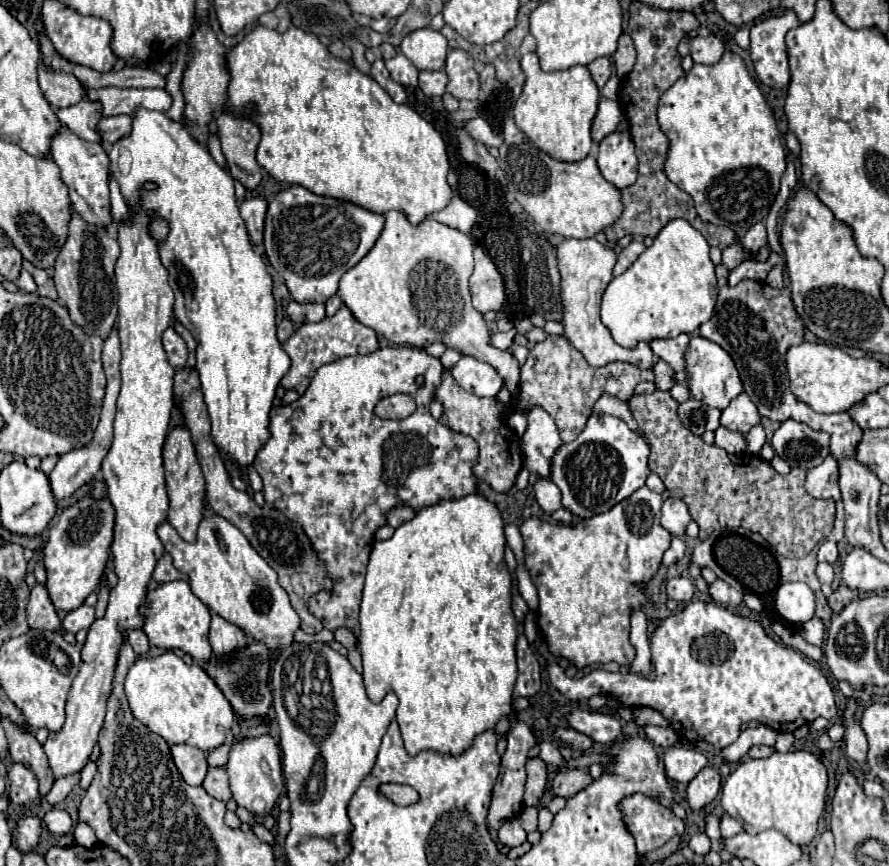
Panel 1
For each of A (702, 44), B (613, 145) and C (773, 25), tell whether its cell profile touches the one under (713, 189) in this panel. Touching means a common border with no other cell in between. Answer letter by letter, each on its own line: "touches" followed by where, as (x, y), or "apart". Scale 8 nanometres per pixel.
A: touches (714, 62)
B: apart
C: touches (755, 78)

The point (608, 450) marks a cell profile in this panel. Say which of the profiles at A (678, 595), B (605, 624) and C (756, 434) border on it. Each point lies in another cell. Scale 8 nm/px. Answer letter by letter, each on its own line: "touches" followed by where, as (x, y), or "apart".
A: apart
B: touches (613, 505)
C: apart

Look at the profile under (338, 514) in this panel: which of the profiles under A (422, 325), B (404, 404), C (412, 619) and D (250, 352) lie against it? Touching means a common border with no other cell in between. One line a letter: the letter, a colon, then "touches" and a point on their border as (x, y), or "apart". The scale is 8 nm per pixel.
A: touches (408, 345)
B: touches (400, 418)
C: touches (362, 588)
D: touches (267, 439)

